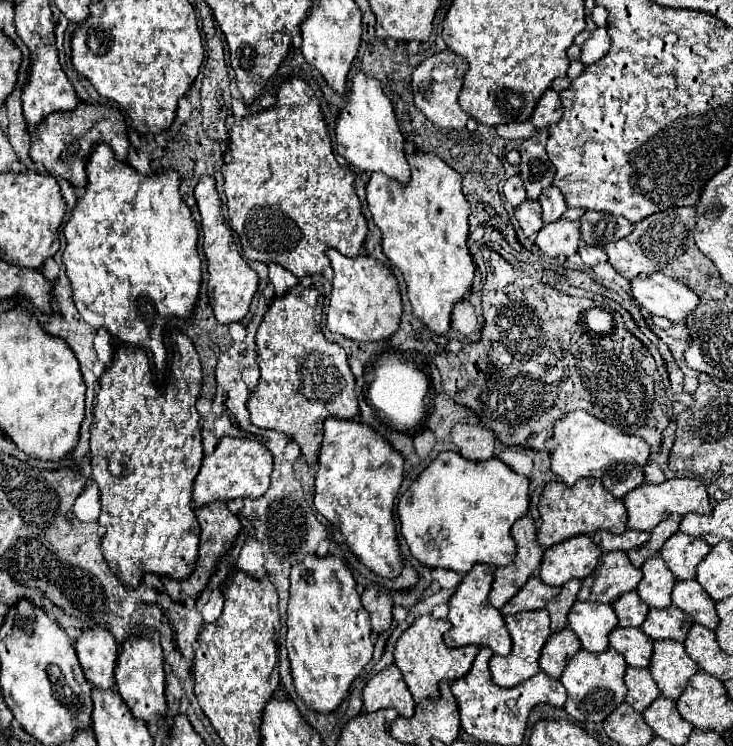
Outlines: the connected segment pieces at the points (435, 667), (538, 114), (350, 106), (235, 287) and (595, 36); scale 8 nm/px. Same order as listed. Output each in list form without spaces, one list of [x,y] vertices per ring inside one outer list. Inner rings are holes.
[[[420,616],[396,642],[396,650],[394,650],[396,666],[402,670],[408,690],[412,692],[416,704],[422,700],[438,700],[438,684],[442,680],[454,682],[464,674],[468,674],[480,650],[478,646],[448,648],[442,640],[442,630],[448,630],[448,620],[436,620],[434,616]]]
[[[546,90],[546,94],[540,98],[540,102],[534,108],[534,114],[530,118],[530,122],[542,130],[548,128],[550,124],[560,122],[562,118],[562,104],[560,104],[560,96],[556,90]]]
[[[364,74],[354,76],[350,98],[336,120],[336,152],[360,172],[382,172],[388,178],[406,184],[410,182],[410,168],[404,152],[404,136],[398,128],[390,100],[380,88],[380,82]]]
[[[202,176],[196,190],[194,190],[200,216],[202,216],[202,232],[204,232],[204,254],[208,260],[208,294],[210,294],[210,304],[214,310],[214,316],[220,324],[232,324],[240,322],[248,310],[250,302],[258,290],[258,274],[244,262],[242,254],[238,252],[238,246],[234,242],[232,230],[224,220],[222,214],[222,202],[214,186],[214,178]]]
[[[596,28],[590,34],[590,38],[582,44],[582,56],[580,56],[582,64],[590,66],[596,60],[600,60],[610,50],[610,44],[612,44],[612,38],[608,36],[608,30],[606,28]]]

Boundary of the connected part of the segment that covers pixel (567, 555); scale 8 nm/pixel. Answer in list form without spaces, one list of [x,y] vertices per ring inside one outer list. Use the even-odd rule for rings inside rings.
[[[574,536],[544,552],[540,578],[550,586],[564,586],[572,578],[582,580],[594,572],[600,554],[590,536]]]

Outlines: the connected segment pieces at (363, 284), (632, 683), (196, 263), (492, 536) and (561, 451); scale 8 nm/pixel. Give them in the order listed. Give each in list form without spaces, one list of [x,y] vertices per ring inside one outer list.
[[[334,248],[326,250],[326,254],[334,270],[330,308],[326,316],[328,330],[354,342],[378,342],[390,338],[398,330],[402,314],[400,288],[392,272],[370,256],[348,258]]]
[[[628,668],[624,682],[628,688],[626,702],[638,712],[644,712],[660,696],[656,682],[646,668]]]
[[[106,144],[94,148],[86,164],[86,176],[86,194],[78,200],[72,218],[64,228],[66,250],[62,262],[72,284],[76,308],[94,330],[106,328],[122,342],[146,350],[154,360],[158,378],[162,380],[166,370],[166,348],[162,342],[166,322],[172,318],[188,320],[194,314],[202,284],[202,260],[196,250],[198,228],[192,220],[190,208],[180,198],[180,176],[176,172],[166,172],[164,176],[142,176],[130,164],[120,162]]]
[[[442,452],[400,498],[400,532],[406,538],[412,556],[430,568],[450,568],[458,574],[466,574],[474,564],[508,566],[516,558],[516,544],[510,528],[528,512],[530,506],[528,484],[530,480],[526,476],[516,474],[500,458],[474,462],[462,458],[458,452]]]
[[[576,410],[554,424],[554,440],[558,446],[552,452],[552,472],[568,486],[574,486],[578,478],[590,476],[602,480],[604,488],[616,498],[624,498],[628,492],[644,484],[644,466],[648,464],[650,448],[638,436],[622,434],[618,428],[596,416]]]

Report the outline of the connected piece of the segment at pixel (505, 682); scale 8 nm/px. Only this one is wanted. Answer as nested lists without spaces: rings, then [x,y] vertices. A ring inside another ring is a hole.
[[[530,610],[530,612],[520,612],[514,616],[506,616],[506,628],[512,636],[512,652],[510,656],[498,656],[494,654],[490,658],[490,672],[492,672],[492,682],[500,688],[514,688],[518,684],[522,684],[524,680],[536,676],[540,672],[540,650],[546,644],[546,640],[550,638],[550,618],[546,610]]]

